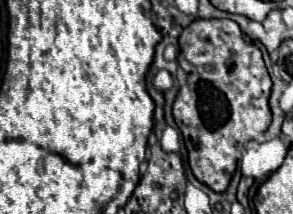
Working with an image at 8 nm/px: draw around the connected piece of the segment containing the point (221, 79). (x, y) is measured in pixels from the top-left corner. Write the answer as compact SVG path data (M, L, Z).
M194 19L180 35L178 63L188 79L174 99L172 113L184 135L190 169L198 181L222 193L236 171L244 145L272 123L268 105L272 81L262 51L232 19Z

